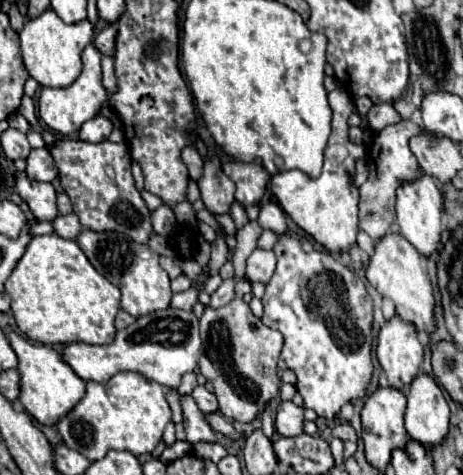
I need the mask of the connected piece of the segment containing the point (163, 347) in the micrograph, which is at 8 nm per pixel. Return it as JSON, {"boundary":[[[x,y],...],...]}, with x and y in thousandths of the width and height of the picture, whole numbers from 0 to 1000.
{"boundary":[[[356,651],[313,667],[300,667],[274,693],[253,697],[248,718],[235,726],[188,726],[188,722],[145,722],[136,726],[136,760],[179,798],[231,806],[248,785],[292,781],[330,798],[365,819],[382,819],[395,785],[417,781],[430,760],[434,709],[430,676],[417,659],[387,651]]]}

